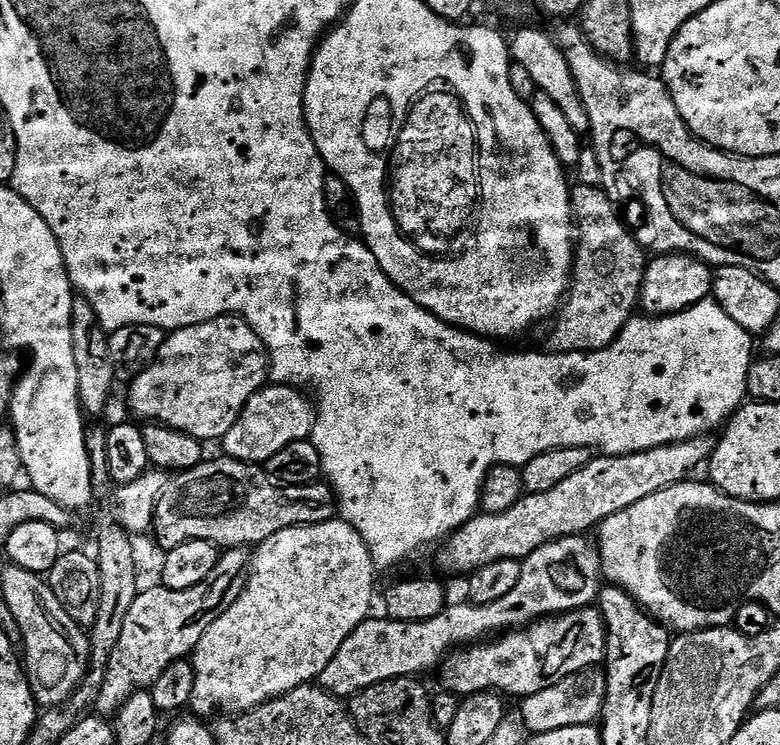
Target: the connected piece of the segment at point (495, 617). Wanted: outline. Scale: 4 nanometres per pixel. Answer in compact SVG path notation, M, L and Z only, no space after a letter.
M587 535L563 536L534 550L534 554L521 563L522 578L518 578L518 586L514 586L510 594L498 598L498 602L452 602L444 612L429 621L365 620L352 631L346 642L342 642L338 654L330 658L326 670L322 670L318 678L319 687L325 688L332 696L351 698L378 682L399 676L419 677L419 672L435 669L449 652L461 646L471 646L493 634L523 628L545 616L560 616L564 612L595 605L602 587L600 550L588 539Z

